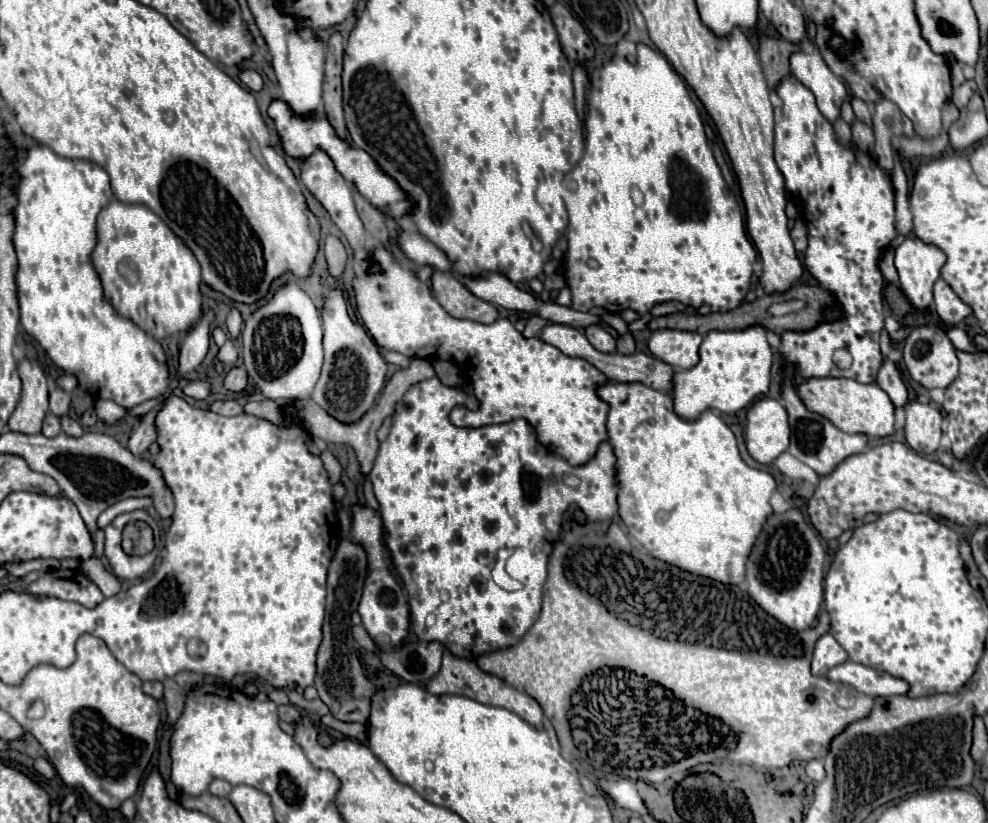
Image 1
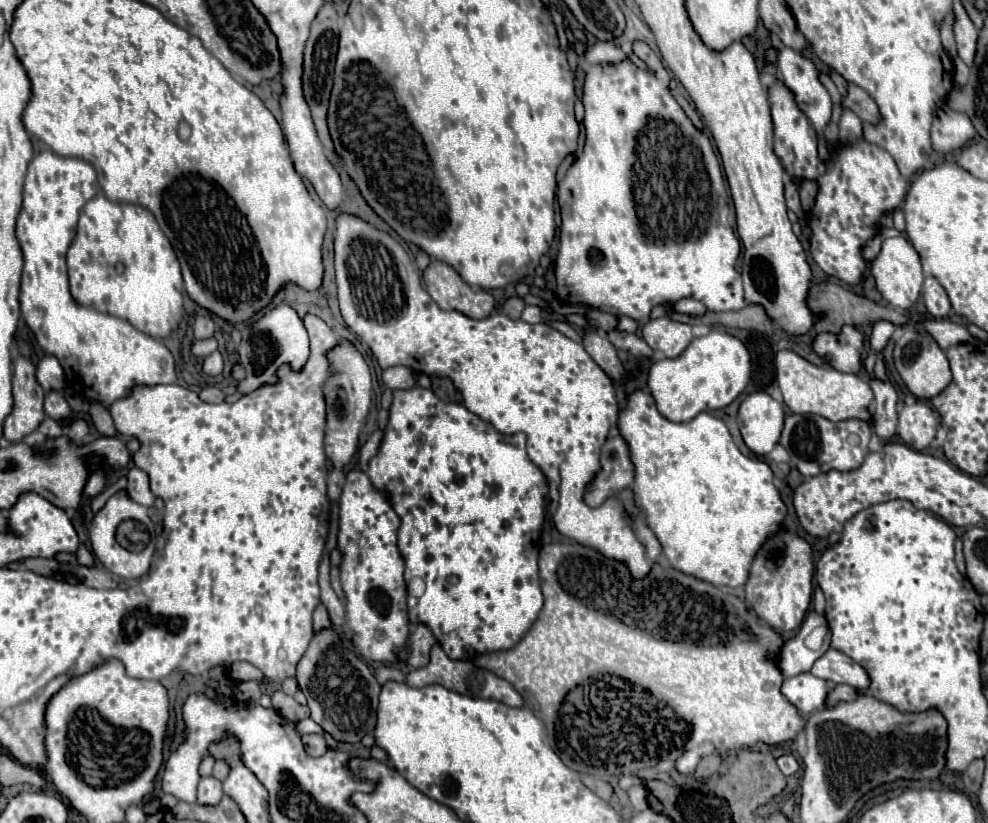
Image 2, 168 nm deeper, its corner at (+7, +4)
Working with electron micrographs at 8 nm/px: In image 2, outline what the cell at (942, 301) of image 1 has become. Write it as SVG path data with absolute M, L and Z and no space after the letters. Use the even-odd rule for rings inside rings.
M927 277L923 283L923 301L931 317L943 319L951 311L951 301L935 277Z

